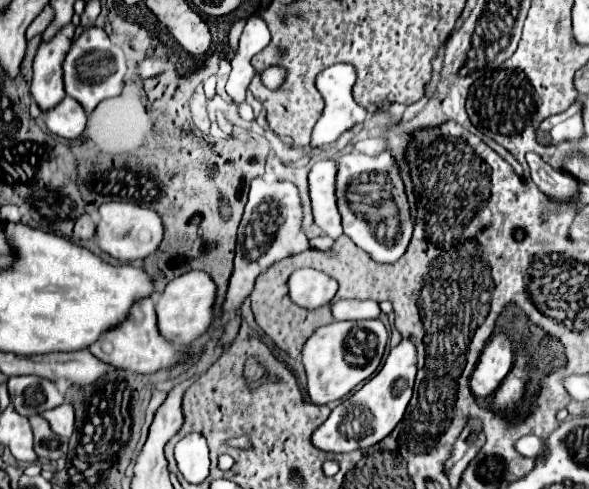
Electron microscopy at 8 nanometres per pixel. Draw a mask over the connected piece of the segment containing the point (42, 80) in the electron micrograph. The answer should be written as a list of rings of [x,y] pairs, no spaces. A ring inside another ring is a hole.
[[[72,23],[60,27],[56,35],[50,41],[42,41],[36,51],[30,91],[42,111],[48,111],[48,107],[54,107],[66,97],[62,83],[62,63],[70,51],[74,29],[76,27]]]

